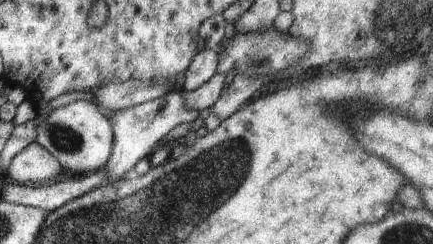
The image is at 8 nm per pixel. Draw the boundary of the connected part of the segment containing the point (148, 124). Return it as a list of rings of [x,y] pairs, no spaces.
[[[169,91],[153,100],[142,102],[128,109],[115,111],[110,117],[110,125],[114,131],[114,143],[111,147],[110,159],[105,163],[103,170],[109,182],[122,180],[127,173],[133,171],[140,159],[148,156],[152,147],[156,145],[172,128],[184,122],[192,122],[199,116],[196,109],[186,107],[186,99],[180,91]]]

